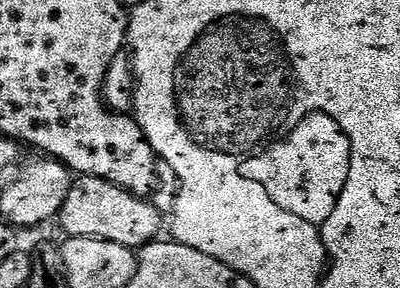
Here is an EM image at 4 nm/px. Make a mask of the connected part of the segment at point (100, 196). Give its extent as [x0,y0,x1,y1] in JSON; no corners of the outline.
[57,175,164,249]

